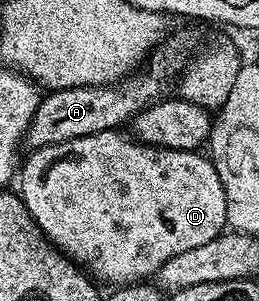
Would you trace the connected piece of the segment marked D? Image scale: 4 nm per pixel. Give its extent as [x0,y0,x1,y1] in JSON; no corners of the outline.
[19,130,227,284]

